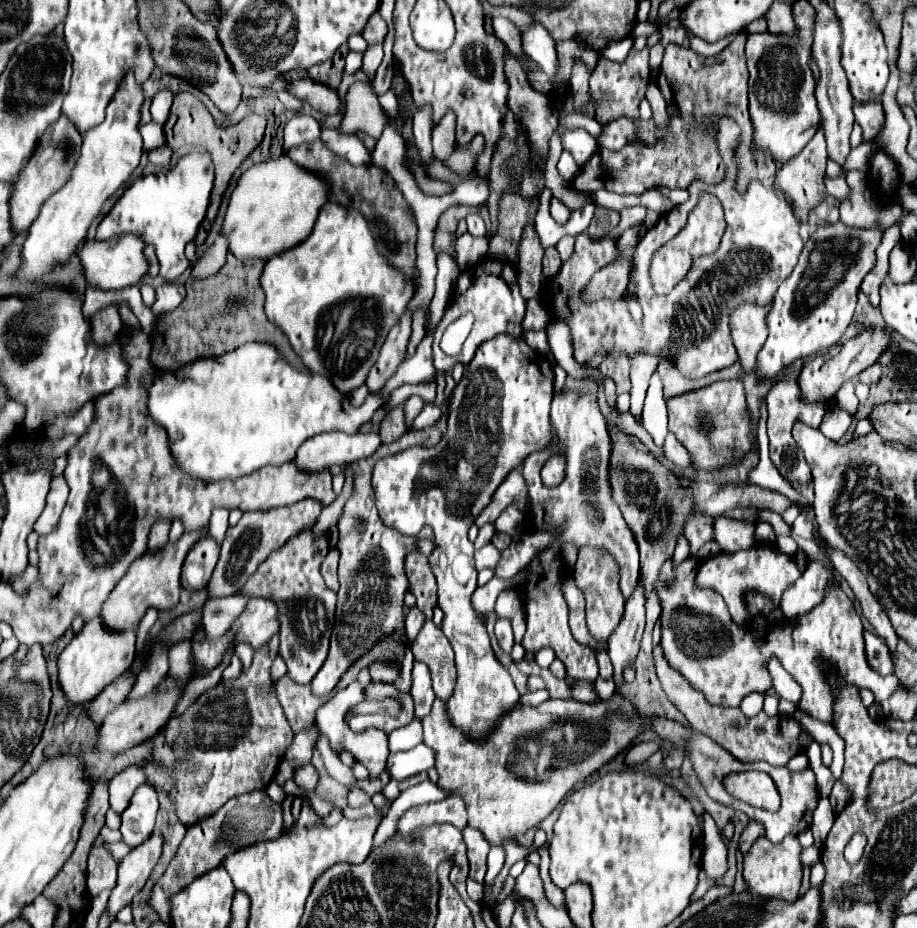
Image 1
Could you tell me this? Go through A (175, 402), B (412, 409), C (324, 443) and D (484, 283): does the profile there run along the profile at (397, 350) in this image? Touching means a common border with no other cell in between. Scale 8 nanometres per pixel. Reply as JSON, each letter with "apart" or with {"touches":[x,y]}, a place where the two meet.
{"A":{"touches":[388,379]},"B":"apart","C":"apart","D":"apart"}

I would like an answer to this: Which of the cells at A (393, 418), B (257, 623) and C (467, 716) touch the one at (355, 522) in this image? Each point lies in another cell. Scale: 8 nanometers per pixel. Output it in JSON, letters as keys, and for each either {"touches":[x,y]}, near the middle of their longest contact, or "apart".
{"A":{"touches":[395,440]},"B":"apart","C":{"touches":[377,508]}}

